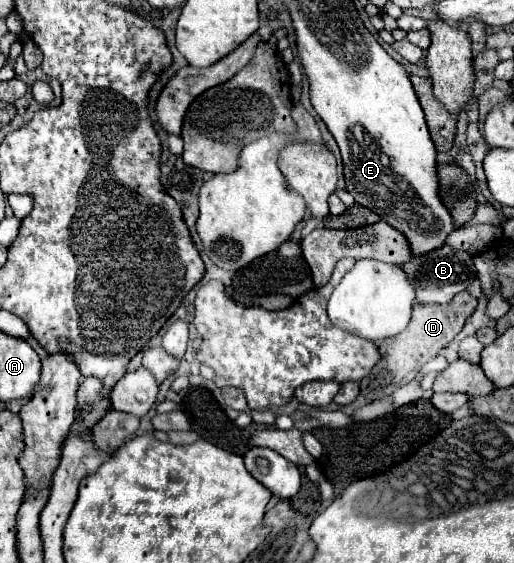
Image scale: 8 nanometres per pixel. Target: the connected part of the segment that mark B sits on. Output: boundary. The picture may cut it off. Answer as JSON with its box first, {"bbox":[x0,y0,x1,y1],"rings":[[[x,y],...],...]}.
{"bbox":[401,246,477,304],"rings":[[[441,246],[423,256],[413,256],[407,264],[401,266],[401,270],[407,274],[407,280],[411,280],[415,286],[417,304],[447,304],[455,294],[467,290],[477,278],[471,260],[473,258],[467,252]]]}

